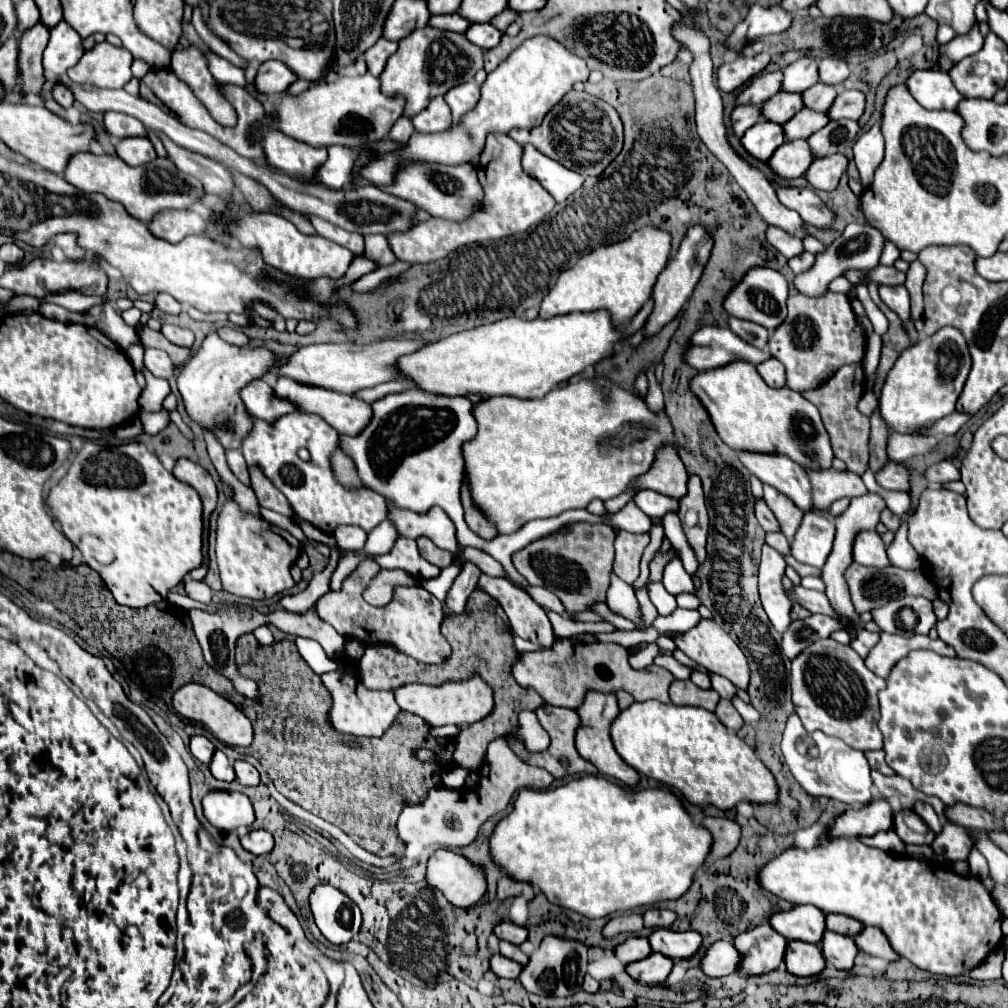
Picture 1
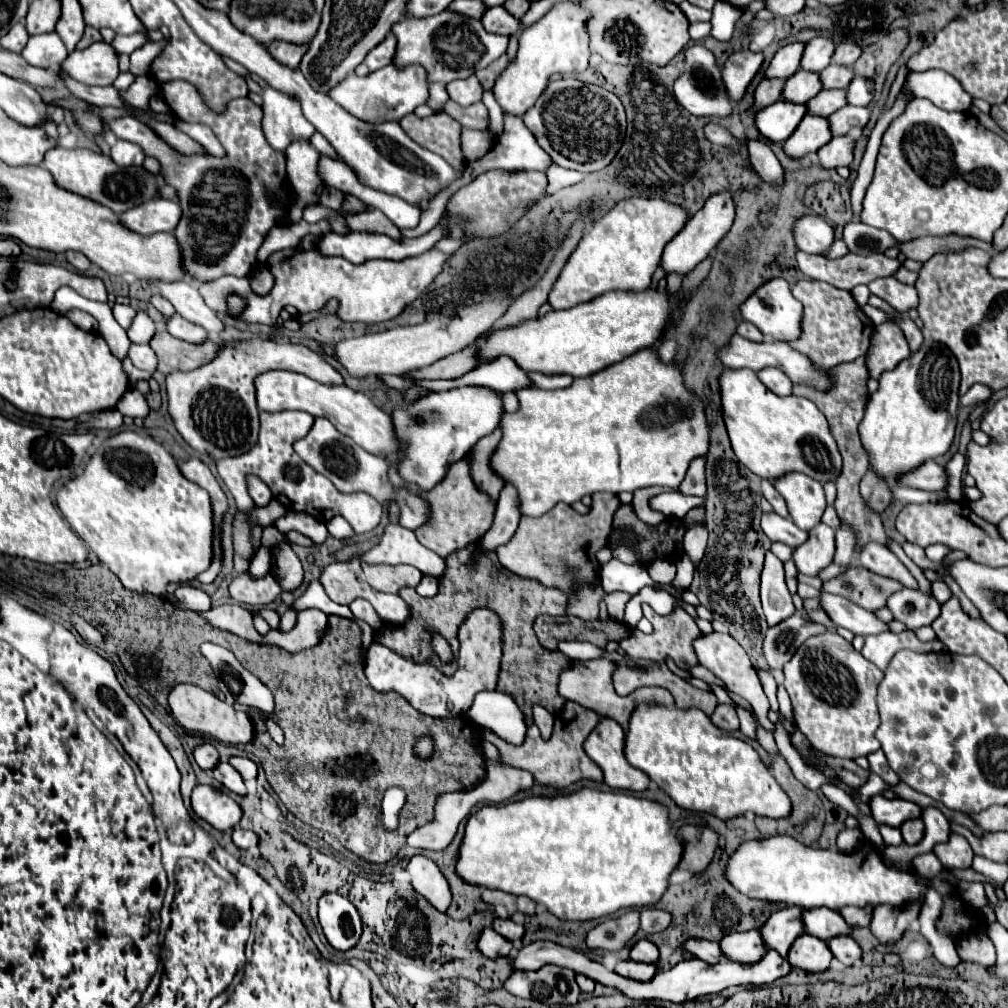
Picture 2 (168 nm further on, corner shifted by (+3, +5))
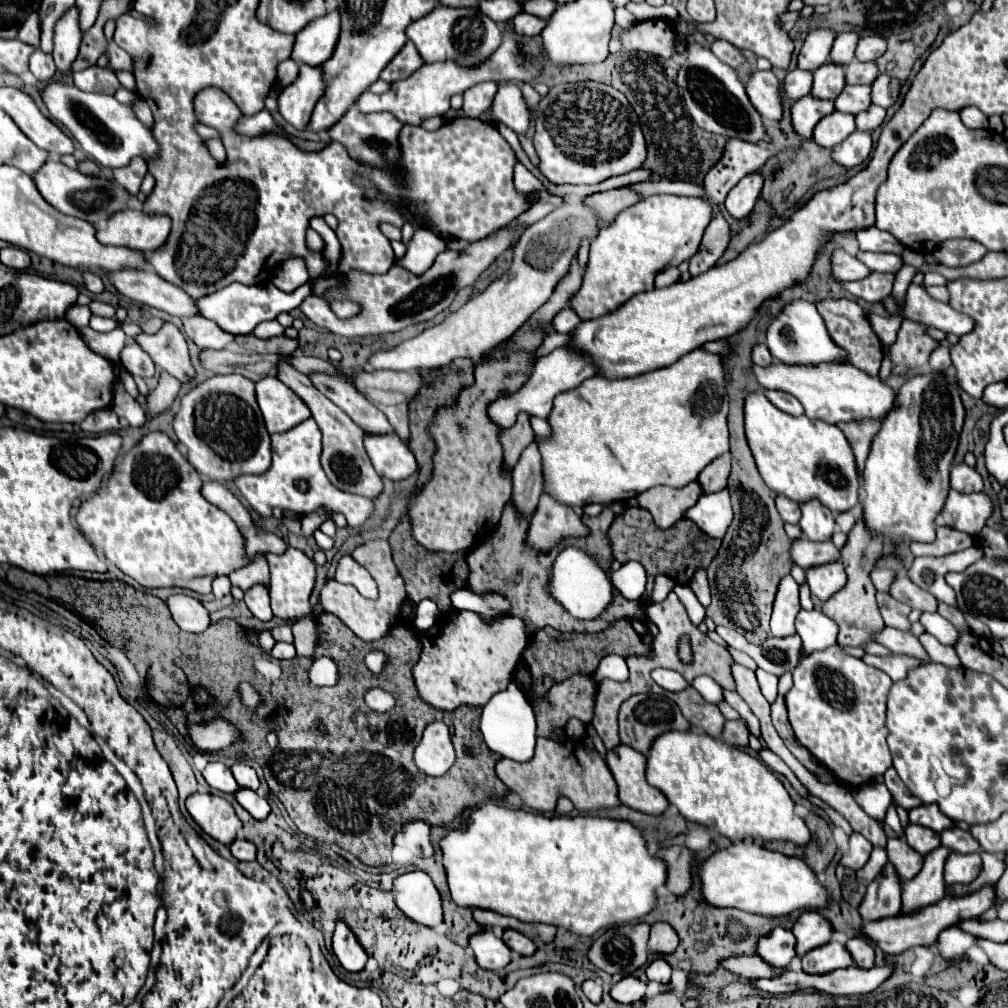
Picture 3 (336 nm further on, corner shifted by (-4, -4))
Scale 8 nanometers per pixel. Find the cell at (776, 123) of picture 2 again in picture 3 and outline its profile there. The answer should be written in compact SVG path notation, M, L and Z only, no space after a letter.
M804 96L800 100L794 102L792 106L792 128L794 132L808 142L808 138L812 140L812 130L814 126L830 112L834 112L832 102L820 102L818 98L812 96Z

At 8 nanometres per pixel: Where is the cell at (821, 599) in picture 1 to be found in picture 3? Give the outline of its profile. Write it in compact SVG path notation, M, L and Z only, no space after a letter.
M884 626L880 632L872 634L872 640L886 646L894 654L914 654L922 662L930 662L924 648L922 648L922 644L918 642L918 638L912 636L910 632L902 632L898 628Z

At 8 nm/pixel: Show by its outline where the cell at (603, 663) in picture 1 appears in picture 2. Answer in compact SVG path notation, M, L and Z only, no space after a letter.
M591 659L591 661L573 661L573 667L569 667L567 671L561 673L561 681L559 681L559 693L569 699L569 701L575 701L579 705L585 705L587 709L593 709L597 715L603 715L603 717L609 717L609 719L615 719L623 731L627 731L627 725L629 725L629 717L631 713L639 707L639 705L663 705L663 707L675 707L675 701L671 697L669 691L665 691L663 687L641 687L637 691L633 691L631 695L627 697L621 697L615 693L613 689L613 675L615 667L609 659Z

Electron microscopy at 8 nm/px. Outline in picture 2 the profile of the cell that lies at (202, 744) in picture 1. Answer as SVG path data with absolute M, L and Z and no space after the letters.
M205 743L205 745L201 745L201 747L197 747L195 751L193 751L193 757L195 757L195 763L201 767L201 769L215 769L217 765L219 765L219 753L217 753L217 749L213 747L213 745L209 745L209 743Z

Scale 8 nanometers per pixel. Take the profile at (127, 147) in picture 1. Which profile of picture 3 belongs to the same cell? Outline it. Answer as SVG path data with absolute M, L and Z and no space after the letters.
M136 156L136 158L130 160L130 164L114 170L114 180L116 180L120 186L124 186L128 192L132 192L132 194L136 196L146 172L148 172L148 170L146 170L144 158Z

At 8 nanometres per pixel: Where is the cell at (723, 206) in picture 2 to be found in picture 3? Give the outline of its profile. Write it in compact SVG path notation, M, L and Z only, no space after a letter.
M754 172L754 174L744 176L744 180L740 180L728 192L724 206L734 220L742 222L752 212L752 208L758 200L758 194L760 194L760 186L762 186L762 178L758 172Z

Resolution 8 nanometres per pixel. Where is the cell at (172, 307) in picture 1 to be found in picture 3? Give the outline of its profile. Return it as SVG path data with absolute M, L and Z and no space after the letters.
M166 322L156 334L136 342L152 356L152 360L162 370L166 370L180 382L188 382L194 376L194 366L188 356L186 338L176 324Z

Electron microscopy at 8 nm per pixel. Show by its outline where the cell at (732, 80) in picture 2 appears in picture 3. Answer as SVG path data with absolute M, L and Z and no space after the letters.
M756 70L748 78L746 94L752 106L764 120L780 120L782 118L782 104L780 104L780 84L772 70Z

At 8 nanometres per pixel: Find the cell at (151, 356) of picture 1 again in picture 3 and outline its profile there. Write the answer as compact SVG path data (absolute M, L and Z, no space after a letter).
M128 342L124 346L124 350L120 352L120 362L122 366L134 374L134 376L142 376L142 378L152 378L156 372L156 364L152 362L152 358L142 350L140 344L136 342Z

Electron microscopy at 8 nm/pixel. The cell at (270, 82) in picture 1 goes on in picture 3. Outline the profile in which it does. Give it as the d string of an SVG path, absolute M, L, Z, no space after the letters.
M338 10L328 12L324 18L308 24L300 34L296 34L292 60L308 66L320 66L332 56L336 38L340 34L340 14Z

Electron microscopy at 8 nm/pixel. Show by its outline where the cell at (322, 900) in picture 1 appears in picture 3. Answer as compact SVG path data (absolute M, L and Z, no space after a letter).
M336 922L336 932L332 938L332 948L334 954L338 956L340 964L348 970L348 972L360 972L368 960L366 950L360 946L358 938L354 936L354 932L348 928L346 922Z

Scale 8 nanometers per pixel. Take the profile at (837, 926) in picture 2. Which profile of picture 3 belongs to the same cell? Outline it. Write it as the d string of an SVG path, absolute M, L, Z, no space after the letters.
M986 886L984 890L978 890L976 894L970 894L968 898L948 898L946 896L934 906L926 906L924 910L918 910L916 914L900 914L896 918L884 918L880 922L864 922L864 926L860 928L860 938L872 940L886 954L900 954L912 946L934 944L938 934L944 928L950 928L958 924L960 920L974 918L986 912L992 906L992 898L994 898L994 886Z

